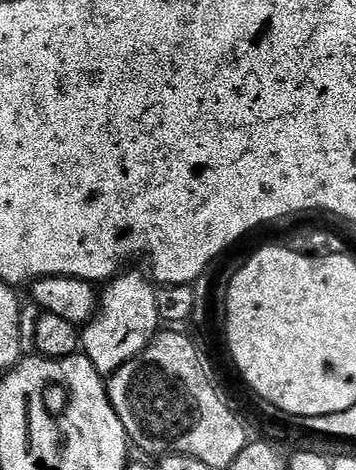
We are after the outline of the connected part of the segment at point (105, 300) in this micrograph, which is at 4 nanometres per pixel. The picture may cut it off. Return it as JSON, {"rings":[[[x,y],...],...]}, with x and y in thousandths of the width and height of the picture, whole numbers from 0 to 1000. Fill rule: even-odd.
{"rings":[[[337,581],[287,611],[278,655],[264,677],[230,696],[228,745],[272,783],[272,791],[309,800],[362,766],[374,766],[410,736],[421,736],[449,709],[447,628],[427,594],[410,581]]]}

